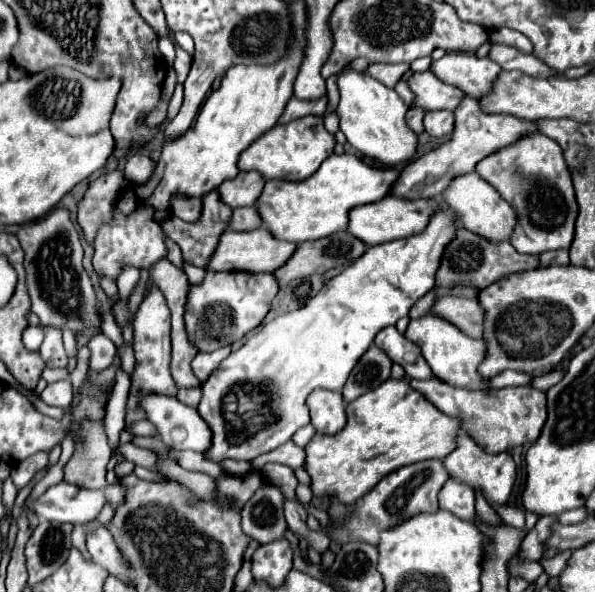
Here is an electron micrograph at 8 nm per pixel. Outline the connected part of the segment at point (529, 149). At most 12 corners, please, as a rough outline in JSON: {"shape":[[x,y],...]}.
{"shape":[[525,135],[475,171],[517,211],[519,253],[569,249],[577,201],[559,143]]}

